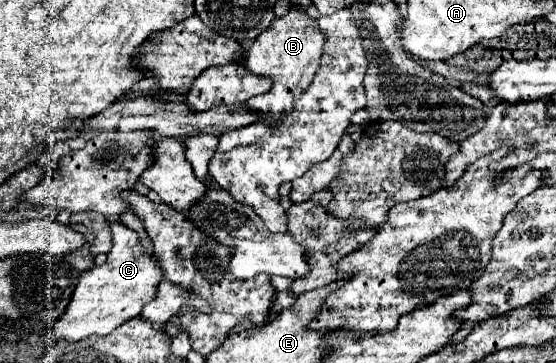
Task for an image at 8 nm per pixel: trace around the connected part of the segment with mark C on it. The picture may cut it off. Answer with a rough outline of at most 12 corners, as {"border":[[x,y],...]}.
{"border":[[112,221],[102,267],[80,273],[56,339],[108,335],[162,281],[136,231]]}

